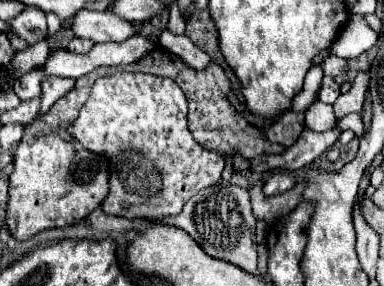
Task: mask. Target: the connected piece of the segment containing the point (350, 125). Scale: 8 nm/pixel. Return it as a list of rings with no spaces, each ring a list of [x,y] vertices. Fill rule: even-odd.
[[[348,114],[348,116],[344,116],[344,118],[338,122],[338,126],[340,126],[342,130],[352,130],[358,140],[362,140],[364,134],[366,134],[366,126],[364,126],[360,114]]]

